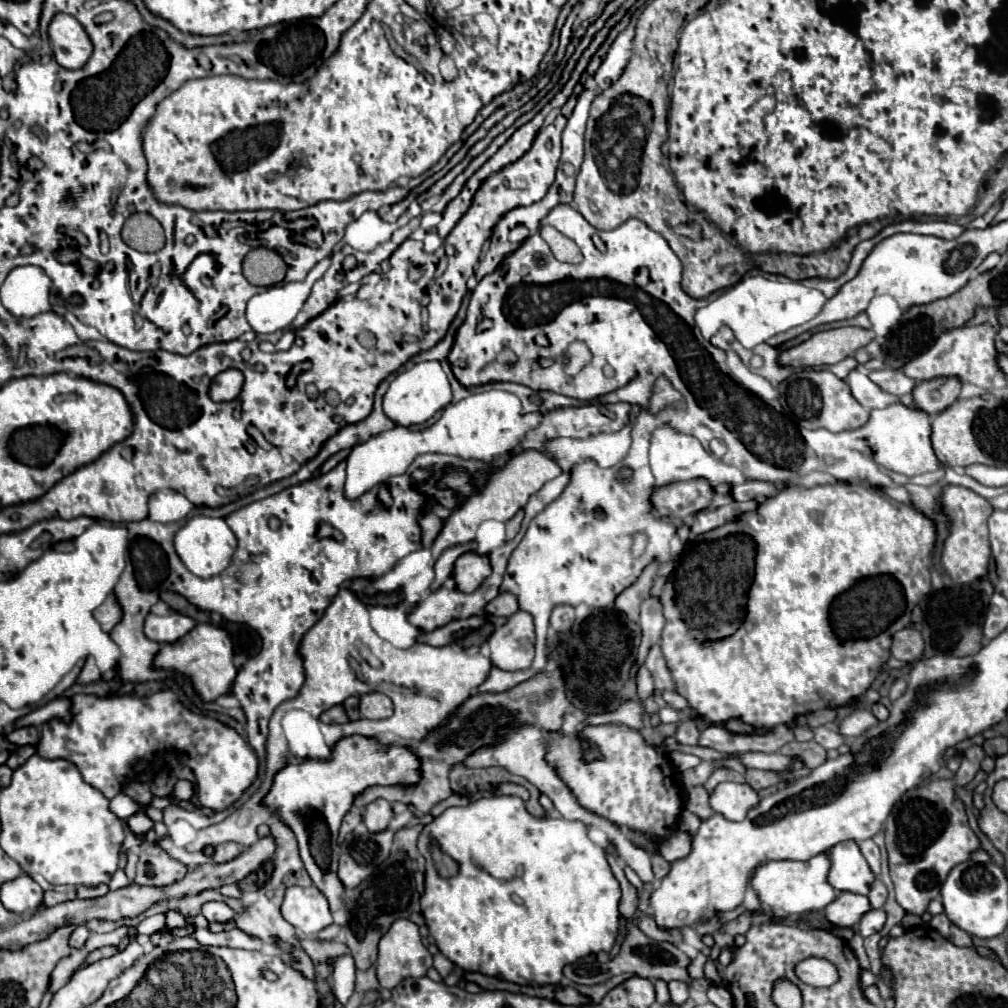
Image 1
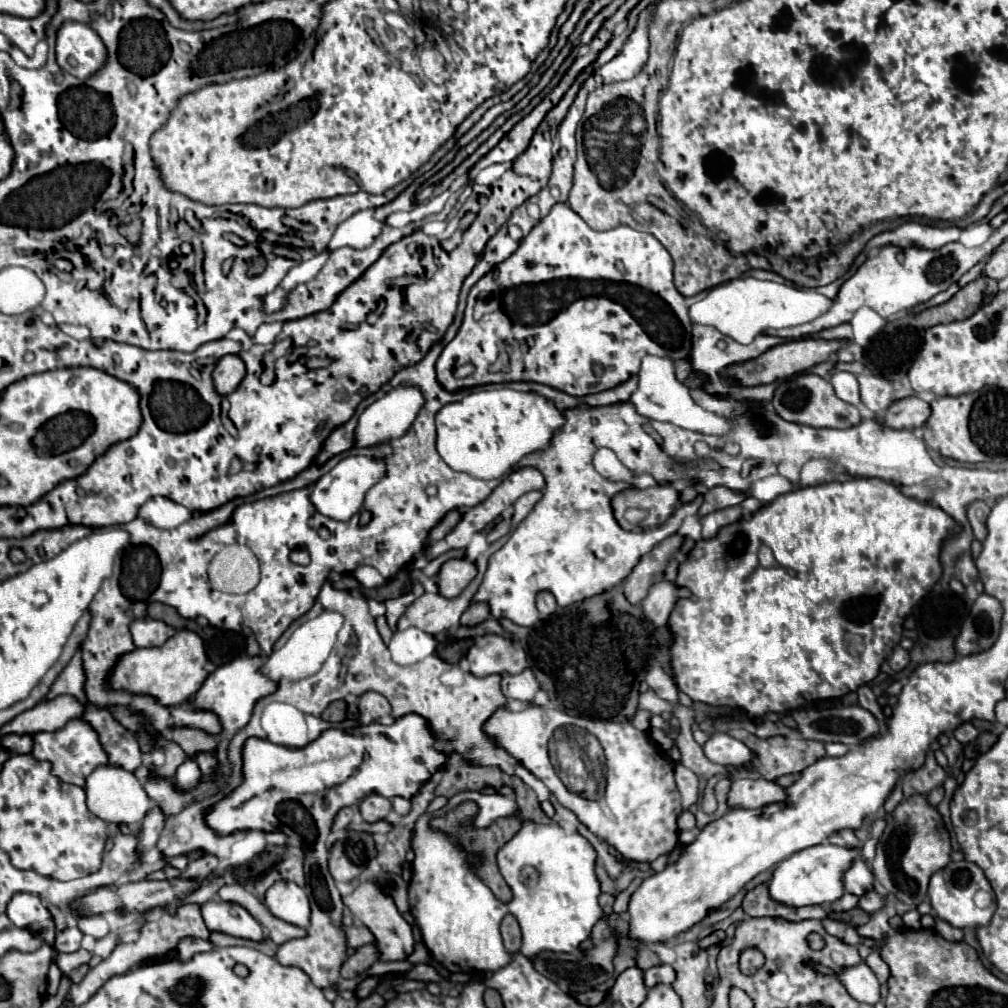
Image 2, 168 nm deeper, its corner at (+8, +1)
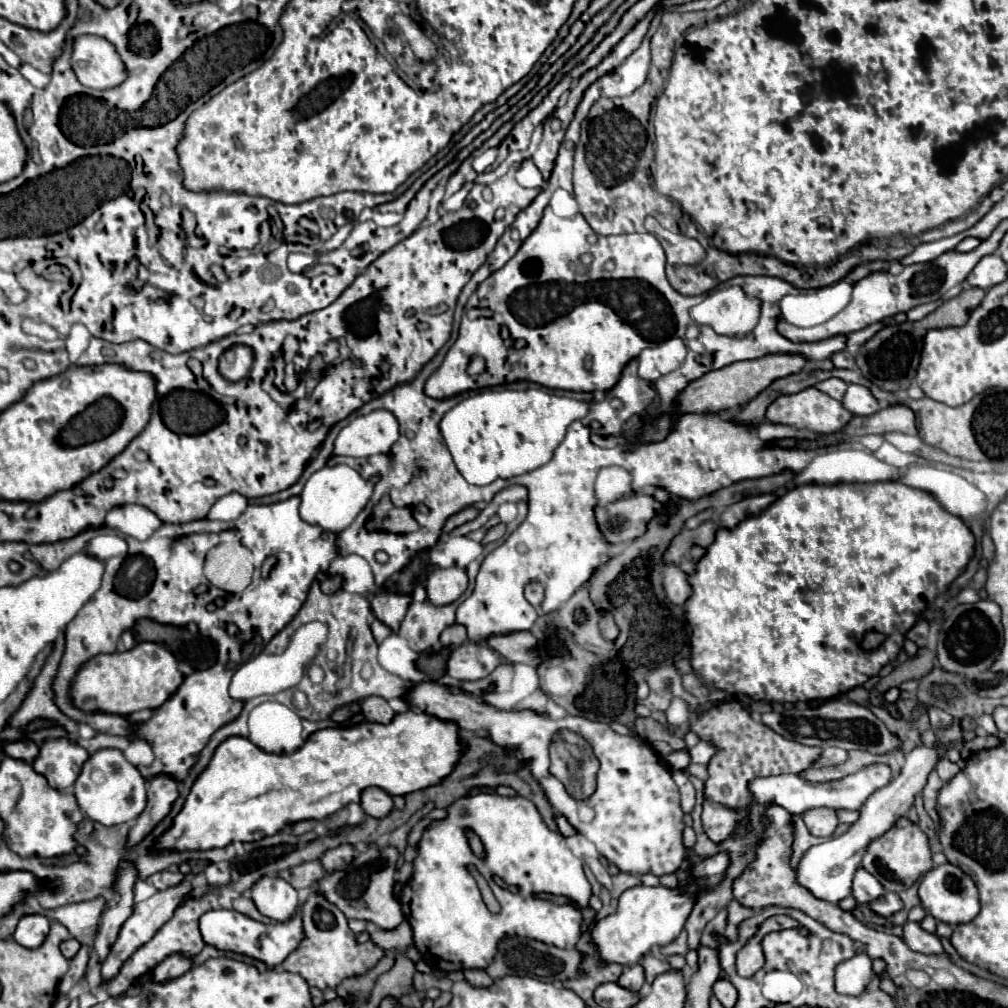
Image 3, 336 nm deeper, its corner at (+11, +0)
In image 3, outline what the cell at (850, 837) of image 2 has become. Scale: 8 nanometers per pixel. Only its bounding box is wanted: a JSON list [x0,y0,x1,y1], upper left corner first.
[801,808,839,838]

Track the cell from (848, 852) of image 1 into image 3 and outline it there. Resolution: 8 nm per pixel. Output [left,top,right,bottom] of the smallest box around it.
[853,868,885,904]

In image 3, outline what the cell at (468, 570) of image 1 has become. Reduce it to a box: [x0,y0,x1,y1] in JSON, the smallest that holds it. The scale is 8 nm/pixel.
[427,566,467,606]

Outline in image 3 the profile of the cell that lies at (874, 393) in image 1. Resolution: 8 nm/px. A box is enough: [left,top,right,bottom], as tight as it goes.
[815,378,847,400]

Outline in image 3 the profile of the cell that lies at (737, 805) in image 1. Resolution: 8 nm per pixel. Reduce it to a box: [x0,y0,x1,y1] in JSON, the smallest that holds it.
[749,764,891,814]

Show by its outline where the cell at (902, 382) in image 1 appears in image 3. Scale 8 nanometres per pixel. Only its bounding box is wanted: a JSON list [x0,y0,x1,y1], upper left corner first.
[841,384,881,416]

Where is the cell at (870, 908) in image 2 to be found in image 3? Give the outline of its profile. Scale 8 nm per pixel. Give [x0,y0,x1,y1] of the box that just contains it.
[871,892,903,918]

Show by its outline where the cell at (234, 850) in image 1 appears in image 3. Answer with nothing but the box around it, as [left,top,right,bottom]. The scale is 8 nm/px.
[101,876,193,984]

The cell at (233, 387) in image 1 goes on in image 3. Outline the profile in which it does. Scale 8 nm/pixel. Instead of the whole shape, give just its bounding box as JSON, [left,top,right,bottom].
[219,344,253,382]

